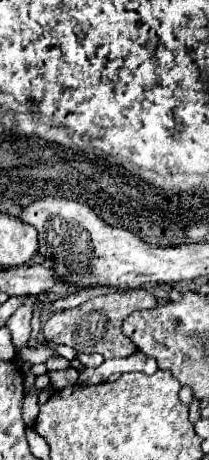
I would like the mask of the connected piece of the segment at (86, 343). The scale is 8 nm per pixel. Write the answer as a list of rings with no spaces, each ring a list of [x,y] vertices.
[[[134,289],[134,291],[126,291],[126,293],[118,291],[118,293],[94,297],[86,303],[78,305],[76,309],[66,309],[66,311],[54,313],[44,323],[42,335],[46,341],[58,343],[58,345],[68,345],[68,347],[76,349],[78,353],[100,353],[100,355],[104,355],[104,359],[128,357],[138,349],[134,347],[134,343],[130,339],[126,339],[126,335],[122,335],[120,325],[130,313],[134,313],[138,309],[150,309],[150,307],[156,307],[156,297],[144,289]]]

